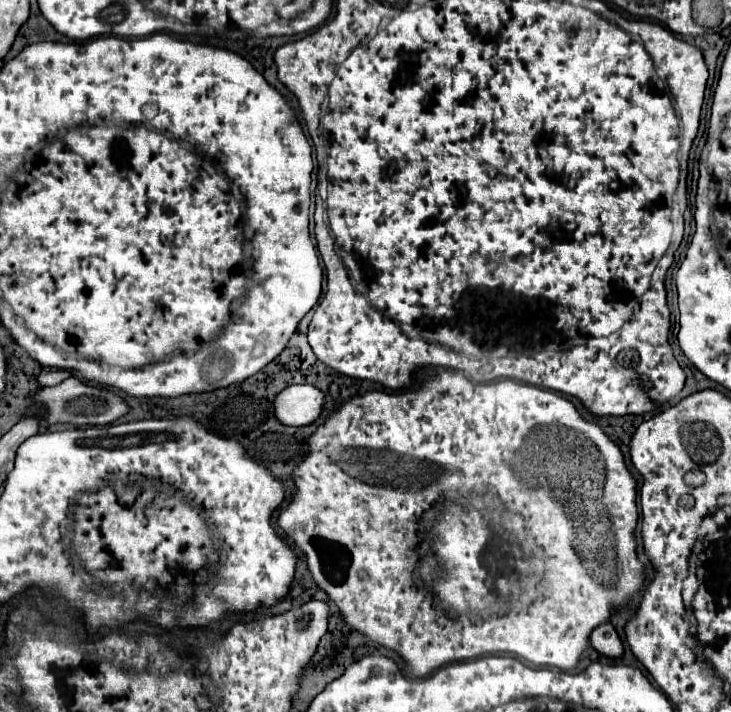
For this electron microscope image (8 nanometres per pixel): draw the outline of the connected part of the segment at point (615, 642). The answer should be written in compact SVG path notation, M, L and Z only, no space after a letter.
M611 622L599 624L599 626L591 632L591 646L593 646L597 652L601 652L601 654L605 654L605 656L609 656L609 658L617 658L617 656L621 656L621 652L623 652L621 640L619 640L619 636L617 636L617 632L615 632L615 628L613 628Z

